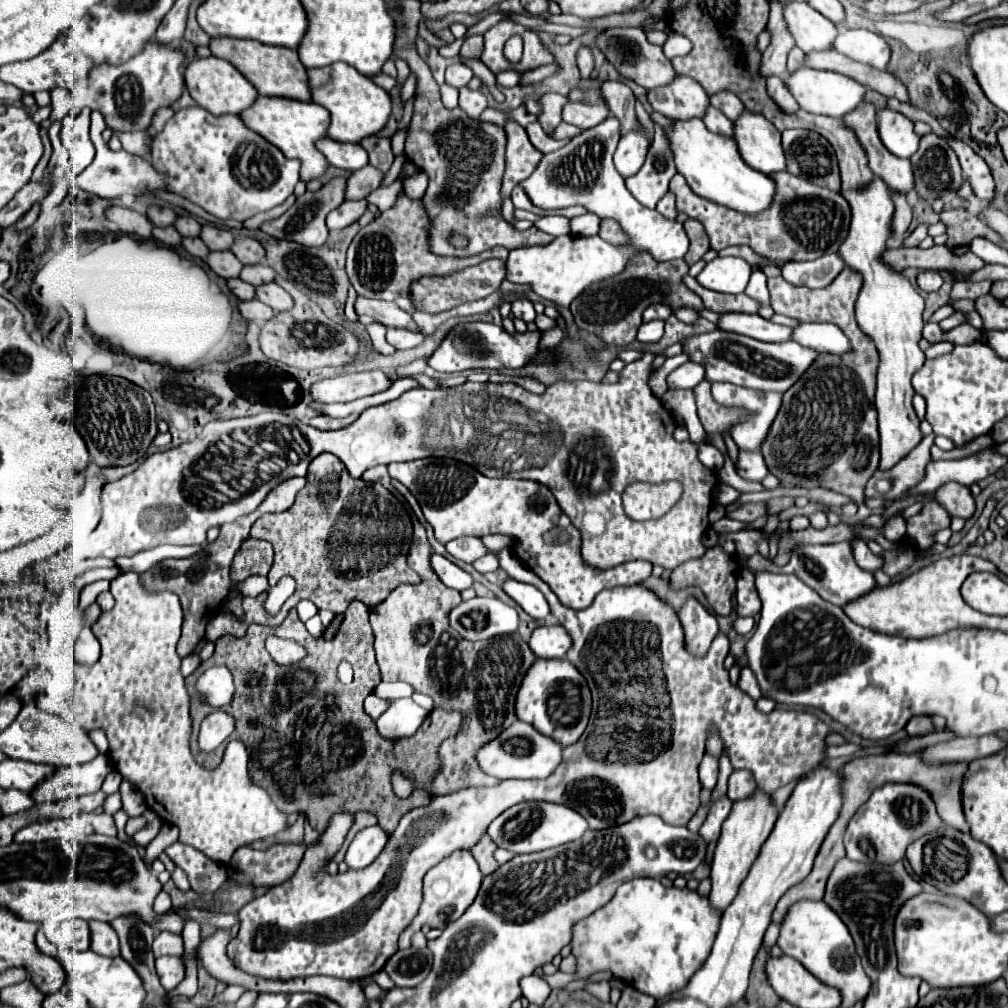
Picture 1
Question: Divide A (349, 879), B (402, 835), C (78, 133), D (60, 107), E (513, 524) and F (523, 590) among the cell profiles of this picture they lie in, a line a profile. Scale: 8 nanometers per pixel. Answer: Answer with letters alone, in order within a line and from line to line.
A B
C
D
E
F

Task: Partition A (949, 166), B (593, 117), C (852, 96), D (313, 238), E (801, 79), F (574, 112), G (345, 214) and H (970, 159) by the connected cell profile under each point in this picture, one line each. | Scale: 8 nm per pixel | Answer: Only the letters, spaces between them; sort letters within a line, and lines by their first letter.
A
B F
C E
D
G
H

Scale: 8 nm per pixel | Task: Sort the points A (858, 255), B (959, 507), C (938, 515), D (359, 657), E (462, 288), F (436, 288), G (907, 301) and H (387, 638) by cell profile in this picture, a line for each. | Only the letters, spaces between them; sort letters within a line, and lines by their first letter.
A G
B
C
D
E F
H

